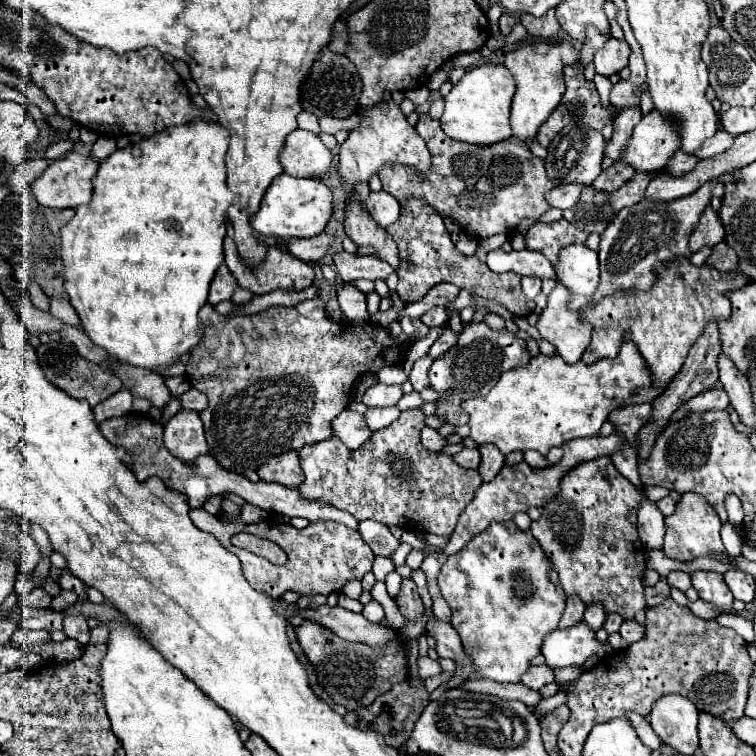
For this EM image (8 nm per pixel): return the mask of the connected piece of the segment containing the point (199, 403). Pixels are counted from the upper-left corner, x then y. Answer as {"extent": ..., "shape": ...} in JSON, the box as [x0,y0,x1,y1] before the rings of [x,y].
{"extent":[181,389,209,411],"shape":[[[189,389],[187,393],[181,395],[183,407],[185,409],[195,409],[195,411],[203,411],[209,405],[209,399],[205,393],[199,393],[197,389]]]}

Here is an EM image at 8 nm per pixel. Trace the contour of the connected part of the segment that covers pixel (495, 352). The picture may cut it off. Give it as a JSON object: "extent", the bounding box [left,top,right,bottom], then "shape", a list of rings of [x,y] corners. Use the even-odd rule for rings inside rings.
{"extent":[429,321,531,425],"shape":[[[483,321],[465,325],[461,331],[461,337],[459,337],[459,345],[451,347],[445,353],[445,357],[437,357],[429,369],[429,383],[437,393],[441,393],[441,399],[435,403],[435,407],[437,407],[435,417],[445,423],[451,423],[451,425],[465,425],[467,415],[465,413],[461,415],[461,407],[459,407],[461,401],[489,393],[489,389],[497,383],[503,369],[509,371],[509,369],[527,365],[529,359],[531,359],[531,355],[529,355],[525,341],[519,339],[515,333],[509,333],[507,329],[493,331]],[[455,383],[457,383],[457,387],[455,387]],[[447,391],[451,391],[453,395],[445,397]]]}

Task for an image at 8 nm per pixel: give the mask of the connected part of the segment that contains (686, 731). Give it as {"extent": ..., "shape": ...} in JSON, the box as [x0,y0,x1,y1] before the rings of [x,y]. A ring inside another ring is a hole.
{"extent":[649,695,699,755],"shape":[[[665,695],[653,705],[649,723],[665,745],[681,755],[693,755],[699,747],[697,715],[697,707],[687,697]]]}

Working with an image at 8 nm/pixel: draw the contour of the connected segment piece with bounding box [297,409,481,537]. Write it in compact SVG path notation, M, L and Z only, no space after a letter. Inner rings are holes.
M409 409L403 411L395 423L373 433L369 441L357 451L345 449L341 441L335 437L313 445L305 445L299 451L305 481L297 487L297 491L301 493L303 499L329 503L341 511L351 513L357 521L373 519L387 527L399 525L401 529L415 533L433 533L439 537L451 537L459 515L473 499L475 489L481 485L481 477L477 469L465 469L457 465L449 455L427 451L419 441L419 431L423 427L425 427L425 415L421 413L421 409Z

